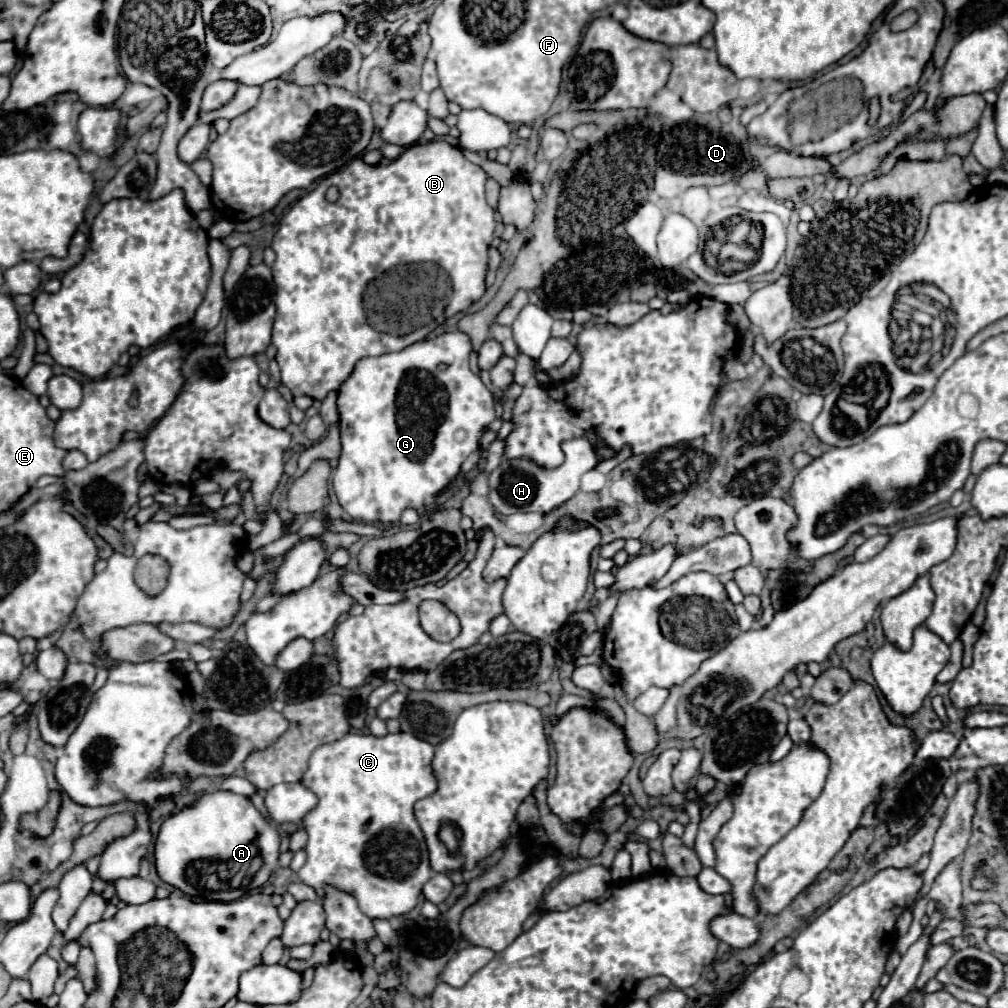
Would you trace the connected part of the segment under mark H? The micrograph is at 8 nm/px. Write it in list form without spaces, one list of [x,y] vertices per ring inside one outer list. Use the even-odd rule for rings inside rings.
[[[583,436],[563,442],[561,448],[565,452],[565,462],[555,470],[539,468],[537,464],[533,464],[529,460],[505,460],[505,462],[501,462],[489,474],[489,502],[493,504],[493,508],[503,516],[509,516],[515,512],[547,514],[547,512],[559,508],[569,498],[573,498],[575,492],[579,490],[581,476],[585,472],[589,472],[591,468],[595,468],[597,454],[595,454],[593,444]]]

